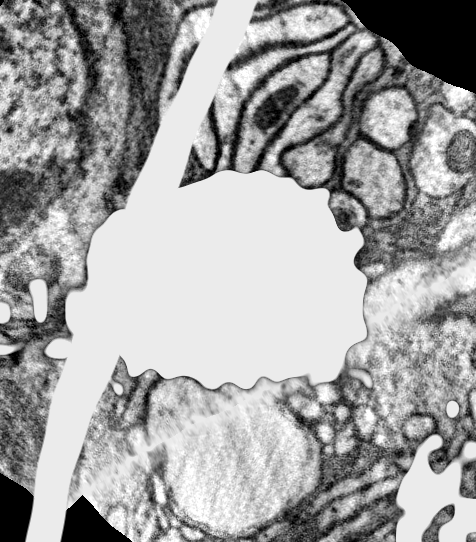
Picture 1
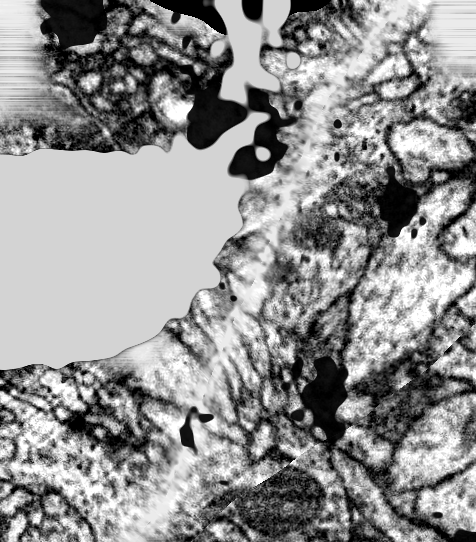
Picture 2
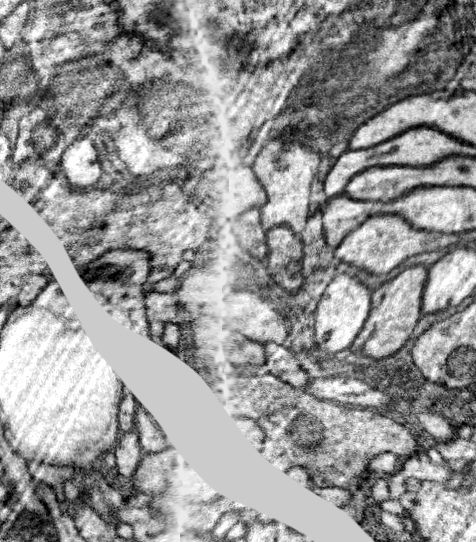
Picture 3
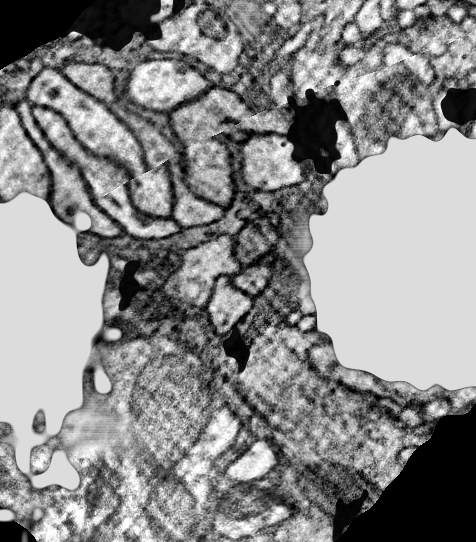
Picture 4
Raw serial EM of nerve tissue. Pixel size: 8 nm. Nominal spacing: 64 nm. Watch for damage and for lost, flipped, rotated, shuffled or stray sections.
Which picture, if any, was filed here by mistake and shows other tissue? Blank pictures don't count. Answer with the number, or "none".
2

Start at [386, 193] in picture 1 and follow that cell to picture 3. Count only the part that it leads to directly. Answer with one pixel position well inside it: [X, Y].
[395, 311]

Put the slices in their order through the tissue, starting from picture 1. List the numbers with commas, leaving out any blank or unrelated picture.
1, 3, 4

